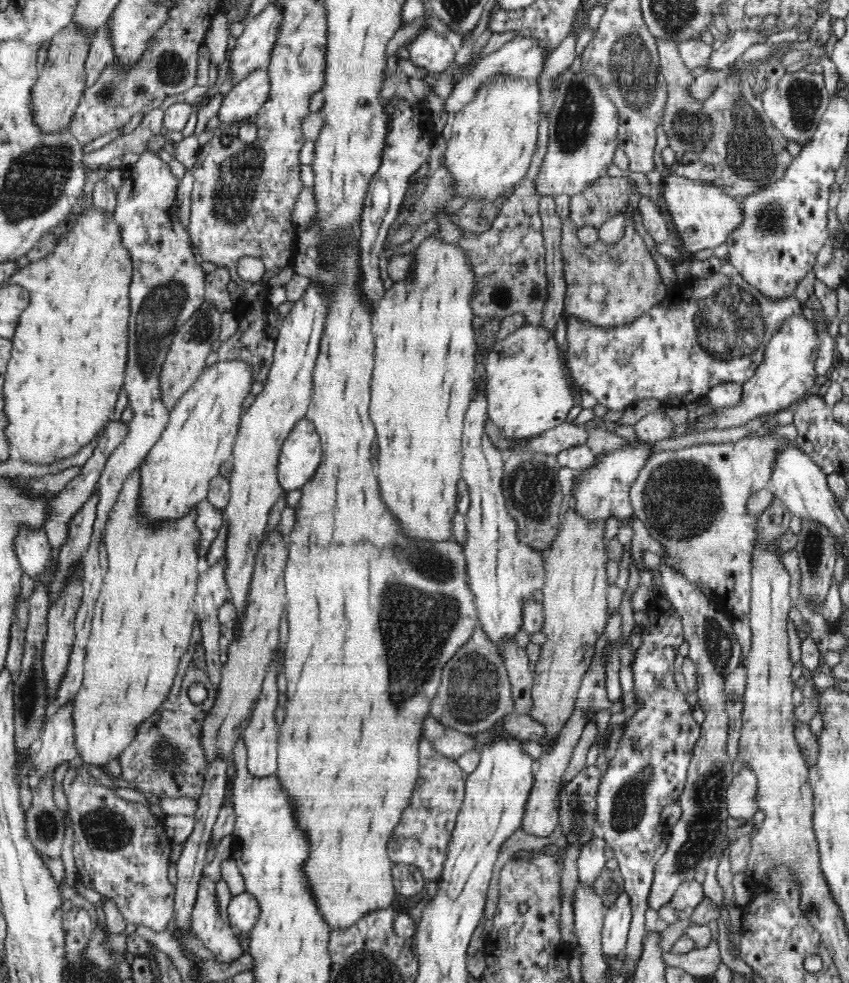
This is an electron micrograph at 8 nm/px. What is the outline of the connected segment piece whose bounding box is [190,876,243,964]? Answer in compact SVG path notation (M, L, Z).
M202 876L190 923L191 930L218 962L230 964L243 955L238 934L220 917L216 883L212 879Z

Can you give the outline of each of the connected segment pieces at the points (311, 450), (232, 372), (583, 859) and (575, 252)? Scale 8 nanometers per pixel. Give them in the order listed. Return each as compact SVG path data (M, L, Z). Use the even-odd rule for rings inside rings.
M300 419L284 440L279 456L277 479L284 491L301 490L316 474L316 468L321 465L322 450L312 421Z
M237 358L205 367L192 389L169 412L166 429L139 466L138 511L142 517L153 522L178 520L207 500L210 481L217 476L220 465L232 458L242 405L253 383L252 367Z
M594 835L590 842L581 848L581 854L577 861L579 882L588 884L593 888L596 878L600 876L600 872L608 861L604 852L607 846L604 838Z
M626 219L624 236L616 244L598 240L591 246L583 246L576 233L577 229L572 224L564 223L560 250L564 261L567 314L600 328L614 328L634 322L663 301L667 287L662 283L652 254L632 219Z

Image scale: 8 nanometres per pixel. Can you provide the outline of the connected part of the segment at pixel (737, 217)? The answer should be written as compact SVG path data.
M678 175L663 178L662 184L660 198L663 212L671 225L674 241L687 255L724 244L728 234L742 222L741 201L728 196L714 184Z

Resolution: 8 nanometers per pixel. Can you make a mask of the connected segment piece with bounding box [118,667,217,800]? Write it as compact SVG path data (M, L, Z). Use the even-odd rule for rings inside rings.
M189 668L182 680L182 692L172 702L166 700L162 706L144 720L136 731L136 738L132 744L118 756L121 766L121 774L125 785L136 791L152 792L160 798L172 797L196 799L201 795L208 762L205 760L203 748L201 748L201 728L212 708L217 692L210 681L207 672L197 668ZM194 682L202 682L207 689L207 698L201 704L195 704L188 697L188 688Z

